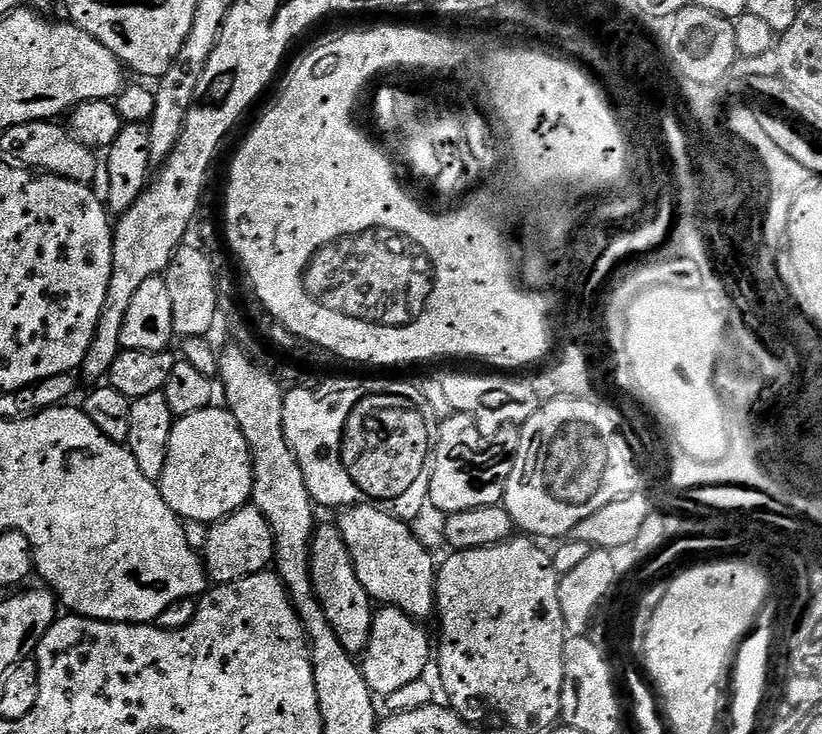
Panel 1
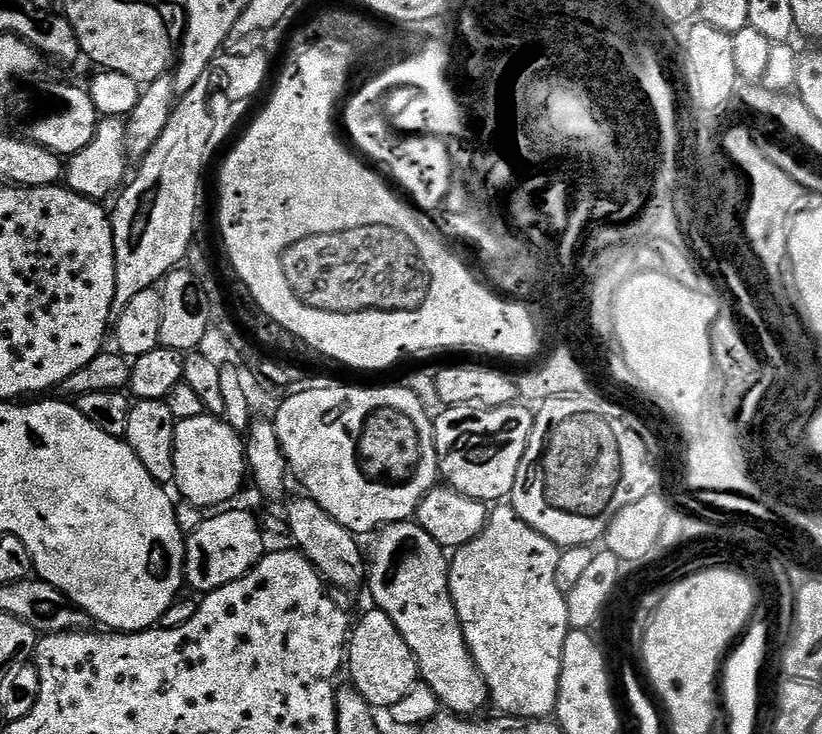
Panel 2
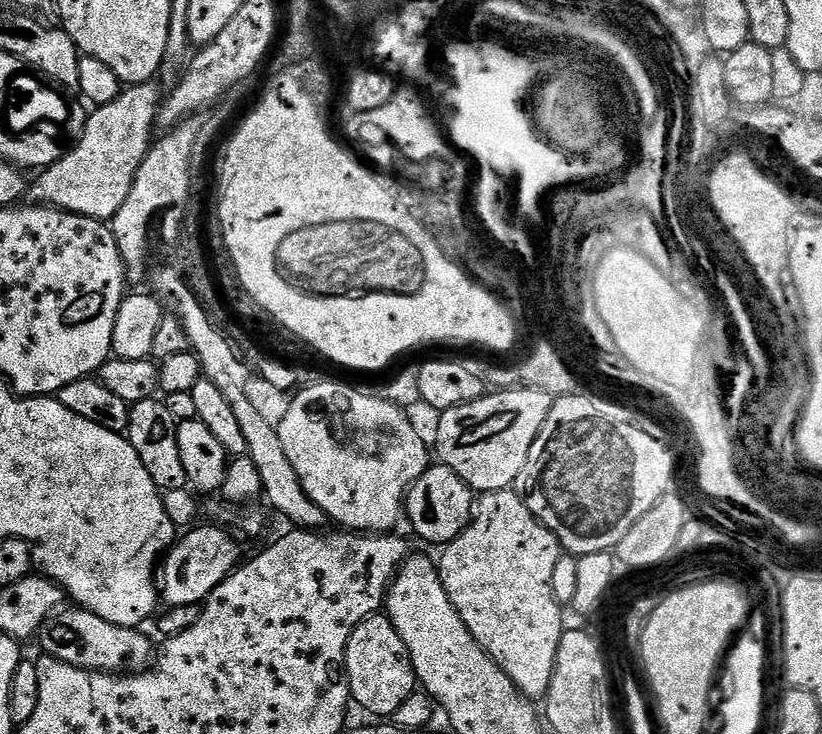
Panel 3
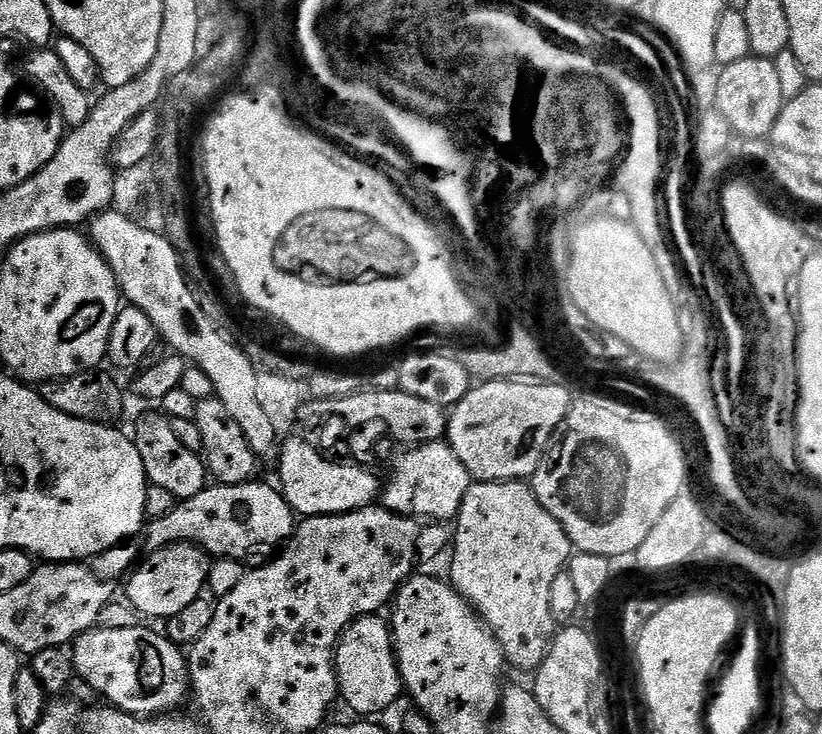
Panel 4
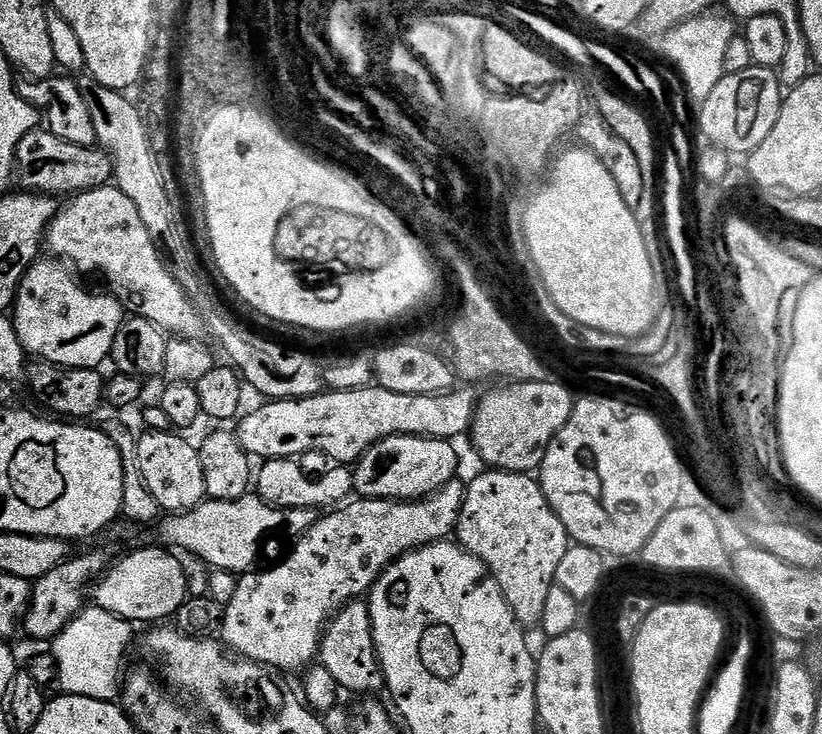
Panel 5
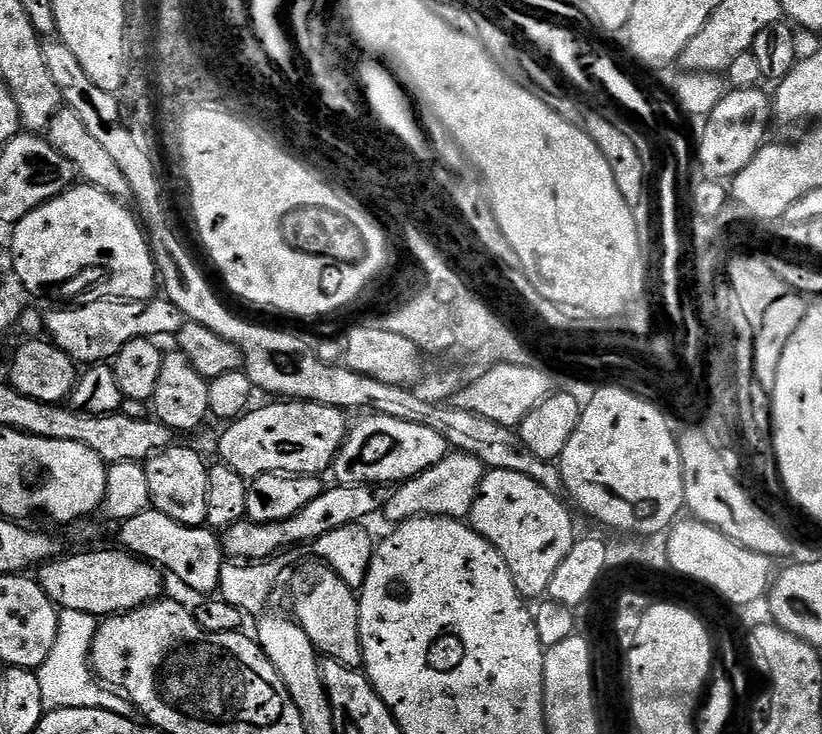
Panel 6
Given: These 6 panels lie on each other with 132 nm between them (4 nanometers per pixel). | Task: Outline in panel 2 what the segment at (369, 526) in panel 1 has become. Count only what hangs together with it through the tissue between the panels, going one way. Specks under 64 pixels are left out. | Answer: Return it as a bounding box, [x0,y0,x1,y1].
[366,522,489,717]

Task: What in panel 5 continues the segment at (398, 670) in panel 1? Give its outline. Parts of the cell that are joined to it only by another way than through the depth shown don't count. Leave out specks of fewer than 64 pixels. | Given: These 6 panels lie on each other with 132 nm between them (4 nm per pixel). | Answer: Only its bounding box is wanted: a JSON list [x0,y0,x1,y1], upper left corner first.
[318,599,384,694]

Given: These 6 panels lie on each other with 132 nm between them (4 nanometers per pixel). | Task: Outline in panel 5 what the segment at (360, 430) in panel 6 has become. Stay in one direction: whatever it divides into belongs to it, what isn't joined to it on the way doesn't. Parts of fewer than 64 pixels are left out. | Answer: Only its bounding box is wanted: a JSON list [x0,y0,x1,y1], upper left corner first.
[351,436,460,500]

